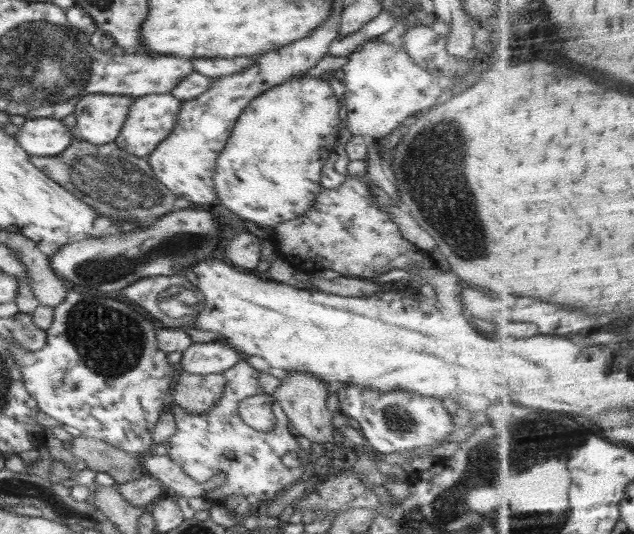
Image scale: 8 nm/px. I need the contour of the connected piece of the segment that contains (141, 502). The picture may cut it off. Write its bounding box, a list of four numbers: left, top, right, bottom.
[119,473,161,506]

